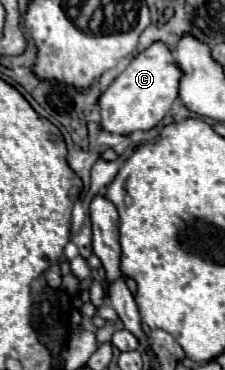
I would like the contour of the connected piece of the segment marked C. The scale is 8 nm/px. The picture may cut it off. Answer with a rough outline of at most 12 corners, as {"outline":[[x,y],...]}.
{"outline":[[156,42],[100,94],[100,128],[152,130],[180,68]]}

